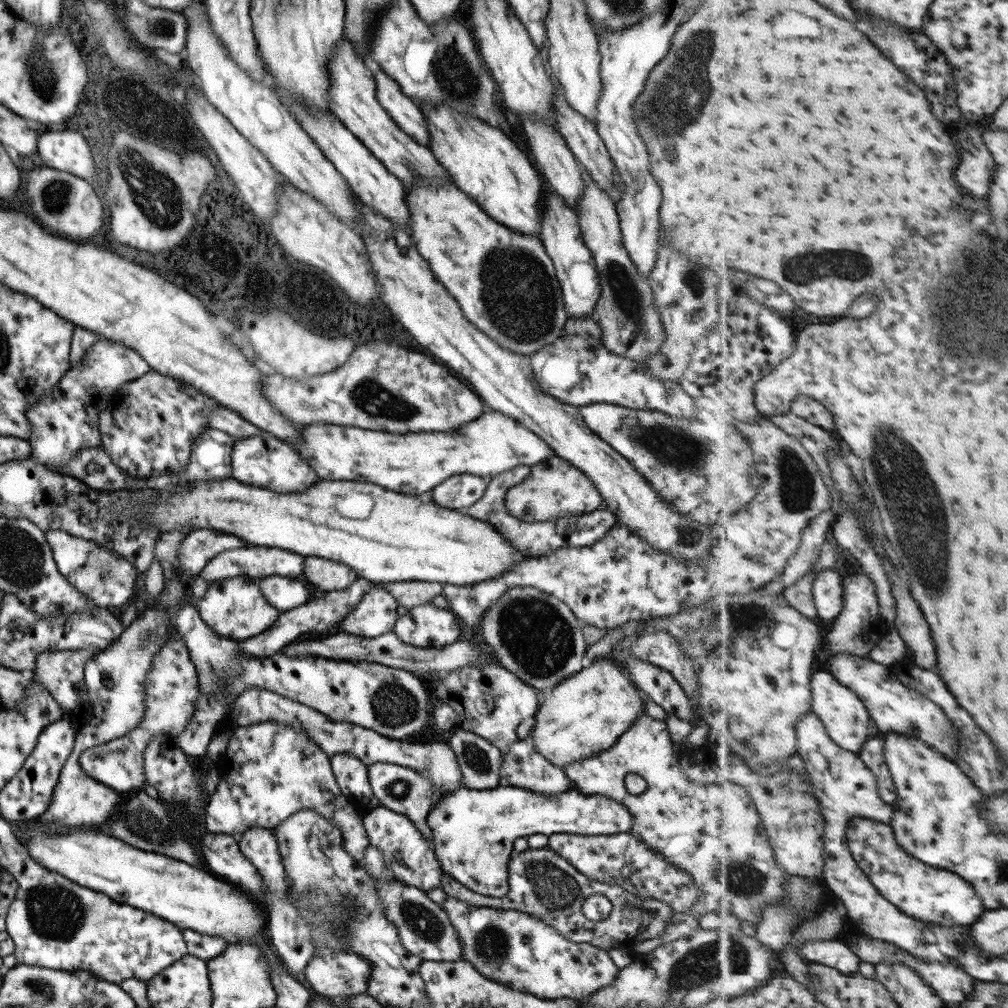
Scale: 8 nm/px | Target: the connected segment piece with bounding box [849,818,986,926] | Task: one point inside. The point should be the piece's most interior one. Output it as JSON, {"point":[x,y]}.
{"point":[928,893]}

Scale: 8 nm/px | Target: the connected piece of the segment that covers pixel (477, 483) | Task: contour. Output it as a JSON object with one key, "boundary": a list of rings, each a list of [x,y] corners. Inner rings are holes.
{"boundary":[[[452,476],[444,480],[444,484],[438,484],[430,494],[432,502],[438,506],[454,509],[467,509],[484,495],[490,479],[474,476]]]}

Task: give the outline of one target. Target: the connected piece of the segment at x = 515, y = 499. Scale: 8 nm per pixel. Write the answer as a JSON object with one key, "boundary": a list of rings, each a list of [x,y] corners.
{"boundary":[[[553,455],[532,467],[524,483],[510,488],[504,505],[508,513],[522,521],[547,521],[572,515],[582,515],[604,506],[597,488],[579,468]]]}

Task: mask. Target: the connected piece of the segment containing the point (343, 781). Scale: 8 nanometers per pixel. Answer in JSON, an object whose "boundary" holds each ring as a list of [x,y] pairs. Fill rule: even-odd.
{"boundary":[[[348,753],[330,757],[331,767],[340,792],[349,800],[359,816],[366,816],[380,806],[368,782],[368,767],[362,760]]]}

